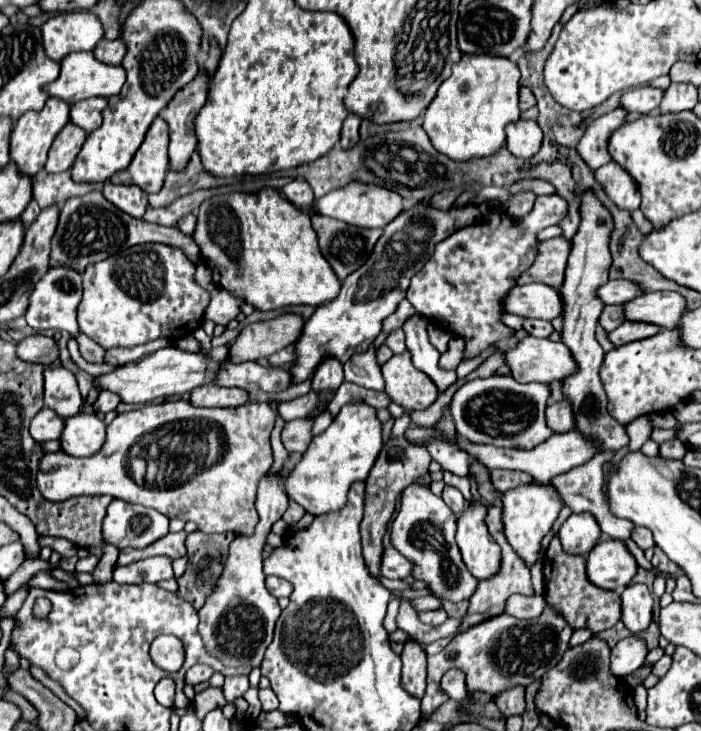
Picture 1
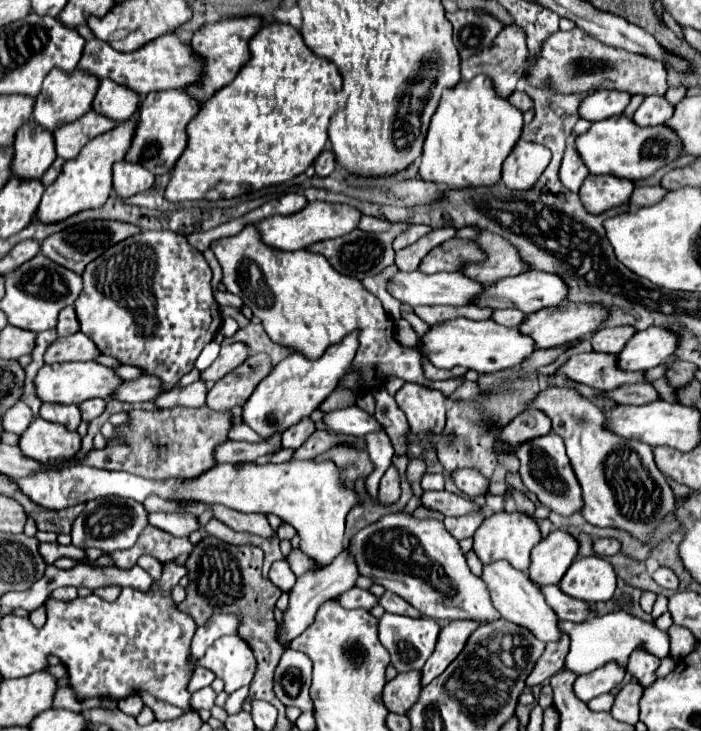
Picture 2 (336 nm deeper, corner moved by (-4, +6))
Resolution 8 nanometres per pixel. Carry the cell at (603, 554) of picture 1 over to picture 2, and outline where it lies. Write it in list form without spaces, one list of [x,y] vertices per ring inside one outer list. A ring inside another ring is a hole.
[[[577,558],[559,582],[561,592],[585,602],[607,602],[615,592],[615,572],[603,558]]]

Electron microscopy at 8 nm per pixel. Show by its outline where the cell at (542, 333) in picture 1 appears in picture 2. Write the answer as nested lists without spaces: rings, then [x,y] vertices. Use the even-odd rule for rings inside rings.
[[[511,308],[509,310],[495,310],[491,314],[491,320],[497,322],[497,324],[501,324],[501,326],[519,326],[523,318],[525,318],[523,312],[511,310]]]

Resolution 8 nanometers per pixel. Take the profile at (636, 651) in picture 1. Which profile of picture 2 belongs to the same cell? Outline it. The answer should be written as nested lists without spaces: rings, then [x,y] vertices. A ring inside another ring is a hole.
[[[607,664],[599,670],[593,670],[585,676],[579,676],[573,684],[573,690],[575,690],[575,696],[583,702],[589,702],[593,700],[595,696],[601,696],[601,694],[607,694],[611,692],[615,686],[621,684],[625,676],[625,668],[617,666],[617,664]]]

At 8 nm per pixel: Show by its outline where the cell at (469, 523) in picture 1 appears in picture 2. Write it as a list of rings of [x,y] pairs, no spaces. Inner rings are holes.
[[[499,560],[499,562],[493,562],[493,564],[485,566],[481,578],[483,578],[483,582],[487,584],[487,588],[491,592],[493,606],[497,608],[497,612],[505,620],[509,620],[509,622],[513,622],[517,626],[527,628],[529,632],[533,632],[533,636],[537,636],[545,644],[557,642],[561,638],[563,632],[559,630],[557,614],[551,610],[551,606],[545,602],[545,596],[541,594],[541,590],[529,580],[529,576],[525,572],[515,570],[505,560]]]

